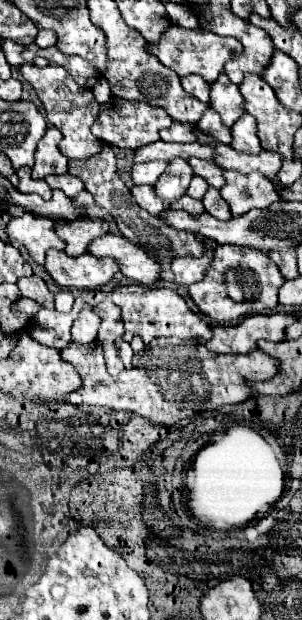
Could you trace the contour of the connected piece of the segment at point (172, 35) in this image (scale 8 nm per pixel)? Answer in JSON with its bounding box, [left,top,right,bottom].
[148,26,242,84]

